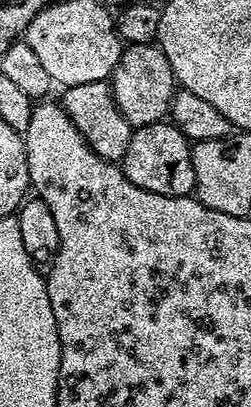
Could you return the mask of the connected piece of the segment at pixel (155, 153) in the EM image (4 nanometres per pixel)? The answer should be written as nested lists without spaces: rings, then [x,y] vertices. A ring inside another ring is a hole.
[[[162,120],[134,129],[131,142],[127,144],[127,152],[119,165],[127,180],[135,184],[135,188],[143,188],[159,196],[187,198],[194,193],[195,170],[191,164],[192,155],[191,143],[181,127],[172,121]]]

